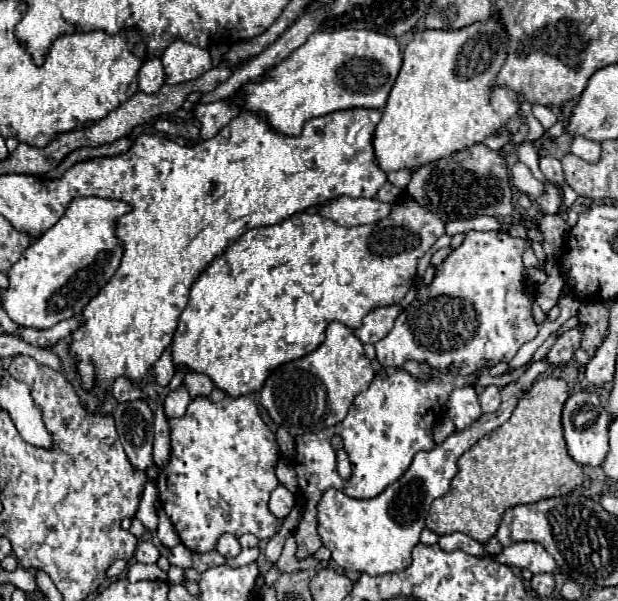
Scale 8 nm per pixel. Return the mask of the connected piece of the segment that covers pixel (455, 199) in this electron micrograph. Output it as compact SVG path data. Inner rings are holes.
M477 143L471 149L455 151L449 157L443 157L439 161L421 165L413 177L411 183L405 189L419 205L425 209L439 213L441 203L441 219L445 223L449 221L465 221L475 219L481 215L495 215L495 217L513 217L517 221L523 221L523 215L513 205L513 193L511 193L511 177L507 169L507 161L501 155L501 151L489 149L485 143Z

